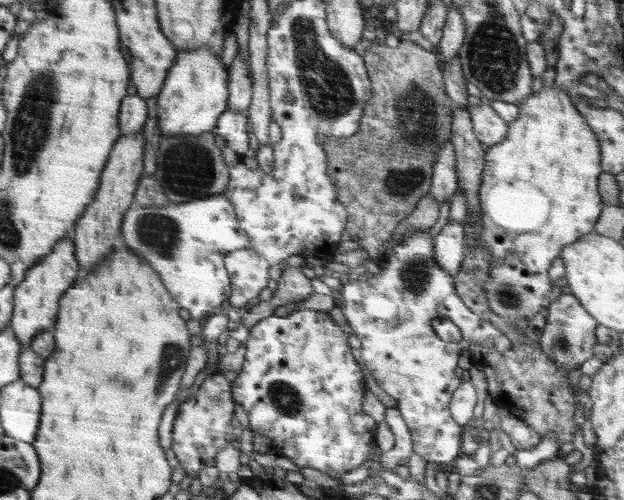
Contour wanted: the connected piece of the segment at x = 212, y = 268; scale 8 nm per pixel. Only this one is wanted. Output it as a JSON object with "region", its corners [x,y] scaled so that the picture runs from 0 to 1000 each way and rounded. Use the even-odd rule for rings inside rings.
{"region":[[[359,386],[292,410],[220,410],[199,434],[197,466],[205,498],[218,498],[224,514],[244,522],[244,530],[256,538],[263,570],[276,578],[276,594],[282,594],[304,632],[319,642],[369,590],[369,558],[359,514],[369,504],[401,494],[396,466],[383,452],[375,412]]]}

